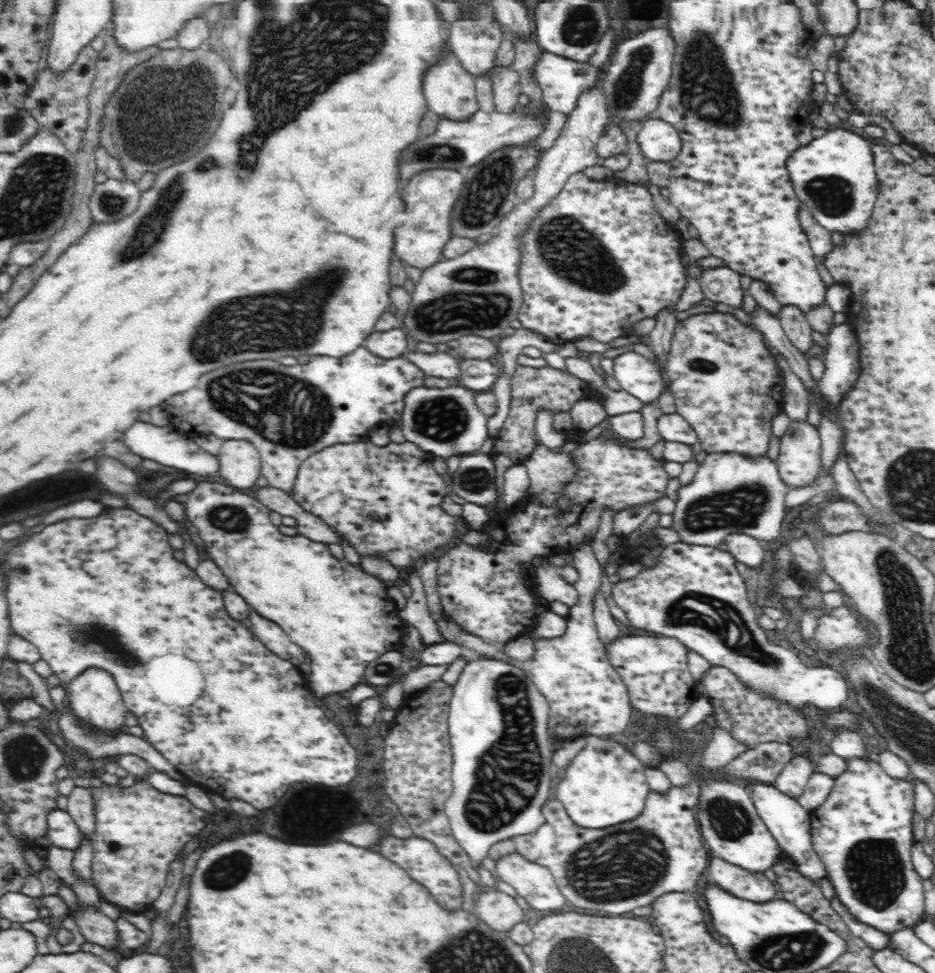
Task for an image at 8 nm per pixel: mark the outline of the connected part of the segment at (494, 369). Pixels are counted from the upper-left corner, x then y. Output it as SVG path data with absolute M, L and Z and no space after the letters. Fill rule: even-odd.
M461 359L462 376L464 387L474 392L484 392L493 387L498 380L502 365L488 360L463 360Z

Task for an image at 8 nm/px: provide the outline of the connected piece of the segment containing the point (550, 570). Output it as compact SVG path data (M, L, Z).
M548 563L536 569L534 582L537 587L537 594L544 599L552 601L564 601L570 608L580 602L580 593L572 584L562 580L560 568Z

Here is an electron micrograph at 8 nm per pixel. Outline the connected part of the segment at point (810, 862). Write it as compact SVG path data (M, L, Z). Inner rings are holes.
M752 782L749 784L751 798L757 814L768 825L768 829L778 845L780 845L782 854L786 854L790 859L794 859L799 864L801 874L808 876L811 880L818 882L820 878L827 876L825 864L814 850L812 844L812 821L811 814L808 813L794 798L786 796L780 792L774 784Z

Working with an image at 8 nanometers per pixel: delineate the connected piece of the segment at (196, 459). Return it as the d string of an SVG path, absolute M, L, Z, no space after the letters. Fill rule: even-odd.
M142 421L134 422L132 428L124 434L124 443L138 456L155 460L162 466L172 466L172 468L186 470L186 472L200 474L200 476L216 476L220 472L218 456L214 456L214 454L210 454L210 452L200 447L194 441L193 436L184 436L178 430L172 430L168 424L156 426Z

